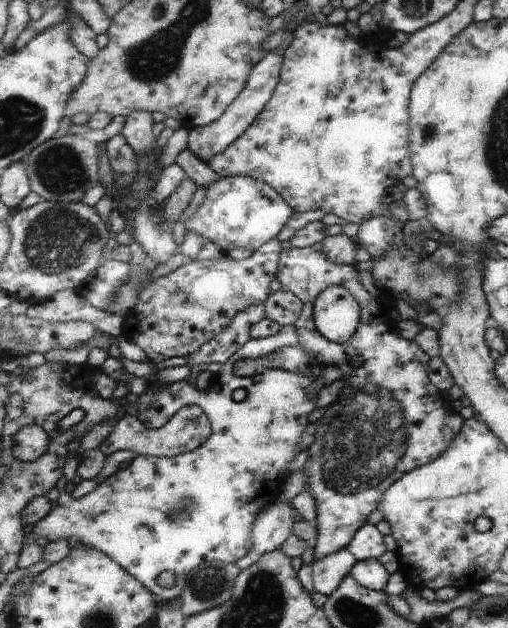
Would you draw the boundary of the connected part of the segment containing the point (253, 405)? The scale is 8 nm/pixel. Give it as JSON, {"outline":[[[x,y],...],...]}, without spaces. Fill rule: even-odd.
{"outline":[[[282,324],[281,332],[277,334],[258,339],[251,339],[241,350],[238,350],[231,358],[231,362],[227,362],[222,368],[225,370],[221,371],[220,377],[223,379],[223,389],[217,392],[217,390],[199,390],[196,386],[191,386],[187,380],[183,380],[177,383],[169,383],[166,385],[158,384],[155,386],[148,385],[145,392],[137,397],[137,402],[135,404],[135,415],[146,423],[147,427],[160,426],[163,425],[165,420],[171,418],[175,412],[179,412],[181,408],[187,405],[197,405],[203,407],[206,410],[207,416],[209,416],[212,424],[211,436],[207,439],[207,442],[193,450],[191,452],[183,453],[174,457],[152,457],[152,456],[136,456],[130,462],[127,468],[118,469],[118,471],[110,476],[105,482],[101,483],[99,488],[93,490],[93,492],[88,493],[80,499],[70,498],[67,492],[62,492],[60,495],[60,502],[58,505],[40,522],[32,527],[33,539],[36,544],[41,547],[45,544],[49,544],[51,540],[71,540],[71,538],[78,538],[80,542],[85,542],[87,546],[93,546],[97,550],[101,550],[103,554],[107,554],[109,558],[113,558],[115,562],[119,563],[119,566],[123,566],[127,572],[130,572],[143,583],[143,586],[147,587],[147,590],[151,591],[151,594],[155,594],[158,600],[162,604],[166,602],[171,602],[175,598],[180,598],[183,594],[185,588],[185,581],[187,576],[192,570],[195,570],[198,566],[209,561],[223,561],[226,563],[235,564],[237,560],[241,560],[243,556],[247,556],[249,552],[254,550],[254,543],[251,542],[251,538],[254,537],[254,526],[255,521],[258,520],[259,514],[266,509],[266,506],[272,502],[278,500],[282,493],[282,486],[285,484],[285,479],[288,477],[287,465],[299,452],[301,452],[299,446],[299,441],[303,434],[305,434],[305,428],[307,425],[311,424],[310,417],[311,413],[319,408],[319,394],[323,392],[323,387],[319,382],[320,373],[325,368],[325,366],[311,366],[310,370],[307,372],[291,372],[287,370],[282,370],[278,368],[271,368],[264,370],[261,374],[242,377],[234,373],[234,363],[239,362],[239,360],[249,360],[249,358],[265,358],[269,354],[273,354],[276,350],[281,350],[285,347],[294,347],[299,344],[300,336],[295,325]],[[237,388],[244,388],[247,392],[245,398],[240,401],[233,400],[233,392]],[[165,572],[171,572],[176,581],[174,585],[170,588],[163,588],[159,586],[159,576],[165,574]]]}

